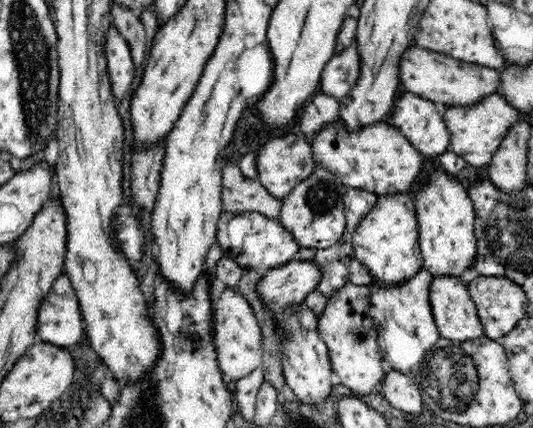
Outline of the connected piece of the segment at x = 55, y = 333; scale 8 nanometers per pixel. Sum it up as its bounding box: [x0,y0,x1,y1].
[36,275,84,348]

